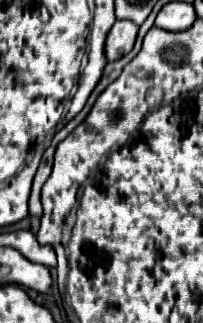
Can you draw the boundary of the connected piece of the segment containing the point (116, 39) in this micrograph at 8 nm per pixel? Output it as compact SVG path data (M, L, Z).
M118 20L106 38L106 48L104 48L106 58L110 62L114 62L120 56L126 56L136 42L136 34L138 34L138 26L134 22Z

